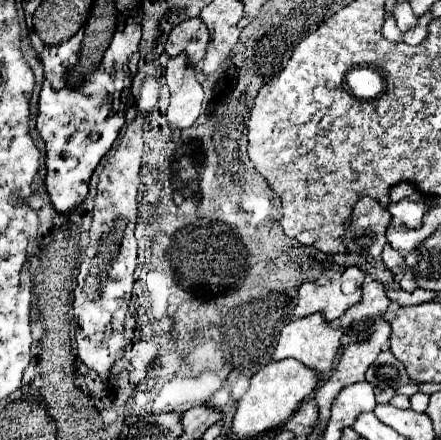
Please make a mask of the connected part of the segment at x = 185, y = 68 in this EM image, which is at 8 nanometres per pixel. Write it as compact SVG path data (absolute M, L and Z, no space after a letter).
M178 54L168 60L166 66L166 84L170 88L170 106L168 106L168 122L176 128L190 128L202 108L202 86L196 80L196 72L186 62L186 54Z

